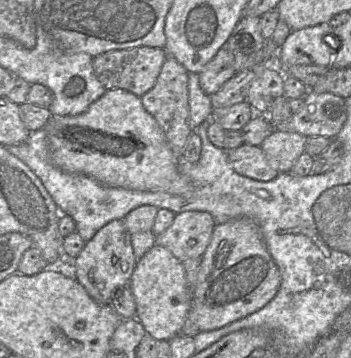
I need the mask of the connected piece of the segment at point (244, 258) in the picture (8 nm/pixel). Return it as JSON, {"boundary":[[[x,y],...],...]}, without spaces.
{"boundary":[[[240,217],[216,224],[192,293],[193,323],[199,332],[222,328],[262,309],[275,297],[280,285],[280,271],[255,221]]]}

